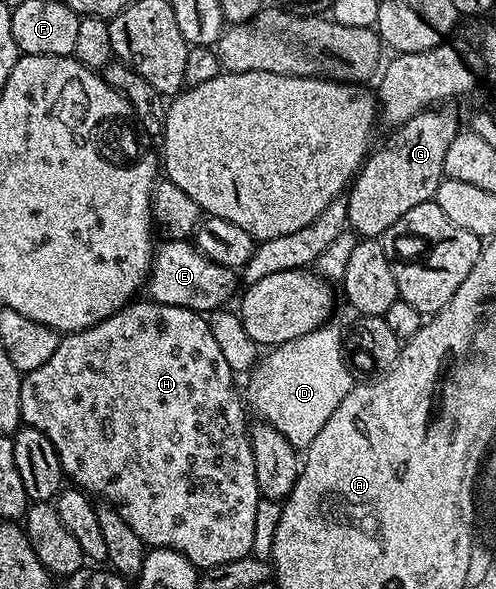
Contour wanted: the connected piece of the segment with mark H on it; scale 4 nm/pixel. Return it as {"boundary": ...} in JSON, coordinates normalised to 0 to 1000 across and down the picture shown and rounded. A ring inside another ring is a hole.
{"boundary":[[[306,509],[284,511],[262,513],[258,520],[236,526],[222,540],[183,557],[133,565],[95,618],[44,640],[38,666],[42,715],[63,727],[79,727],[79,733],[87,733],[87,740],[95,740],[103,754],[111,754],[111,767],[119,767],[125,806],[137,817],[141,812],[147,817],[141,820],[153,830],[228,859],[294,929],[345,930],[377,944],[377,951],[385,951],[385,958],[405,968],[504,946],[514,908],[516,859],[528,844],[514,815],[514,774],[506,767],[498,716],[494,723],[496,691],[490,688],[488,671],[486,676],[478,671],[478,655],[470,650],[474,633],[460,623],[440,589],[440,579],[427,569],[423,542],[411,531],[367,520],[331,520]]]}

